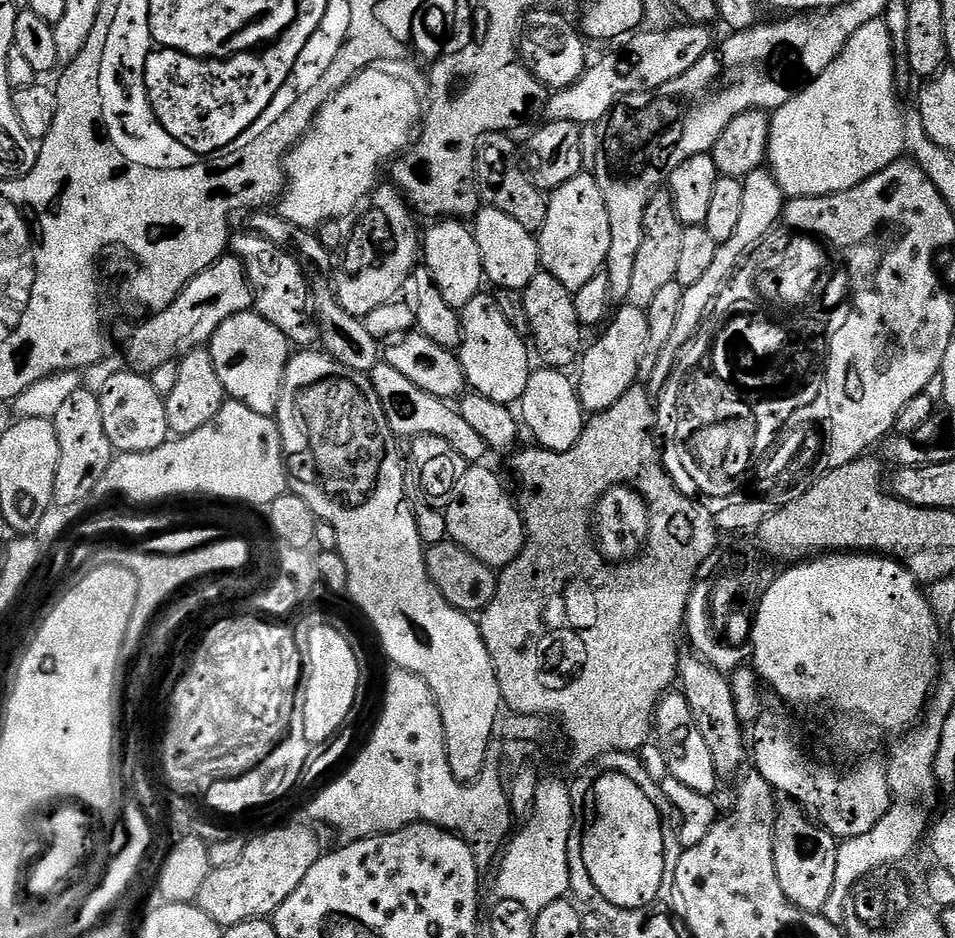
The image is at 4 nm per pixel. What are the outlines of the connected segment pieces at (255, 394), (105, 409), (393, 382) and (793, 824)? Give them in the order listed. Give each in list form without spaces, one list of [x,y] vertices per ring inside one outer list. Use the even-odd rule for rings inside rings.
[[[254,310],[236,312],[212,336],[210,351],[214,370],[222,382],[225,393],[231,399],[250,406],[263,416],[275,417],[280,404],[280,391],[284,385],[284,372],[290,359],[290,342],[278,326],[270,326]]]
[[[131,370],[116,372],[101,388],[98,388],[102,406],[102,427],[110,438],[113,449],[122,452],[149,452],[158,450],[170,439],[169,405],[151,384],[147,375]]]
[[[381,362],[372,369],[370,379],[382,402],[386,422],[390,422],[392,432],[398,438],[404,438],[404,436],[408,436],[407,438],[418,436],[446,438],[446,442],[450,442],[450,446],[454,446],[454,450],[458,450],[458,454],[462,454],[462,458],[472,466],[479,465],[483,461],[480,459],[489,455],[486,442],[482,442],[482,437],[467,424],[466,418],[462,418],[459,410],[449,401],[439,400],[434,394],[426,394],[426,390],[414,386],[410,378],[398,374],[398,370],[394,370],[394,366],[386,362]]]
[[[781,807],[777,811],[776,825],[774,826],[774,842],[772,843],[774,846],[774,870],[778,874],[778,886],[782,886],[782,894],[786,894],[786,898],[790,903],[798,906],[804,912],[820,914],[823,913],[826,900],[834,887],[835,858],[838,841],[836,837],[817,826],[811,819],[808,821],[799,812],[801,809],[799,807],[796,808]]]

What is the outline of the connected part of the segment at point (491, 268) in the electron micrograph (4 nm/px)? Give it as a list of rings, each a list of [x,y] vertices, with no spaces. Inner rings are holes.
[[[491,206],[481,207],[474,217],[474,231],[489,285],[497,284],[500,288],[509,288],[510,291],[519,293],[528,285],[530,278],[542,271],[539,239],[530,230],[526,230],[526,226],[514,222],[510,214],[502,214],[502,210]]]

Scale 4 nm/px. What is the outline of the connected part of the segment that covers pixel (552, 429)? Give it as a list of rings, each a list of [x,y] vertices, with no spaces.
[[[547,366],[533,371],[528,377],[528,385],[518,401],[518,408],[524,411],[524,420],[532,431],[539,447],[550,452],[565,452],[578,442],[586,423],[586,413],[580,404],[577,385],[567,380],[563,371]]]

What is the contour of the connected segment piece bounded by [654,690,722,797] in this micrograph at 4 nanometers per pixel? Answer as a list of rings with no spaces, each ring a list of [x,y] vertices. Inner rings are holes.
[[[669,690],[656,708],[654,736],[660,739],[660,752],[664,755],[667,775],[678,778],[682,786],[690,786],[690,790],[698,790],[698,794],[715,797],[716,787],[722,784],[720,775],[714,770],[714,758],[706,741],[702,739],[702,730],[694,722],[694,714],[690,714],[690,702],[686,702],[683,691]]]

